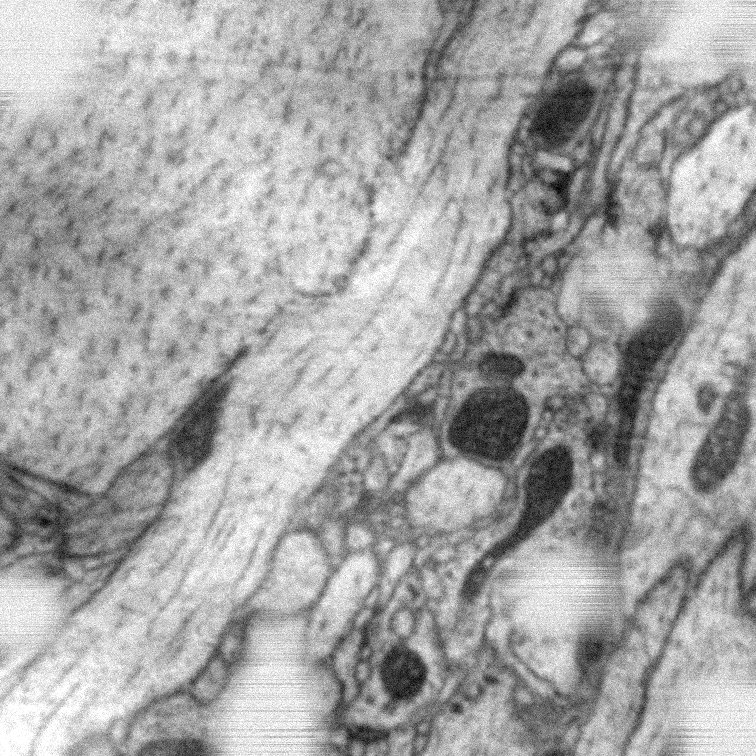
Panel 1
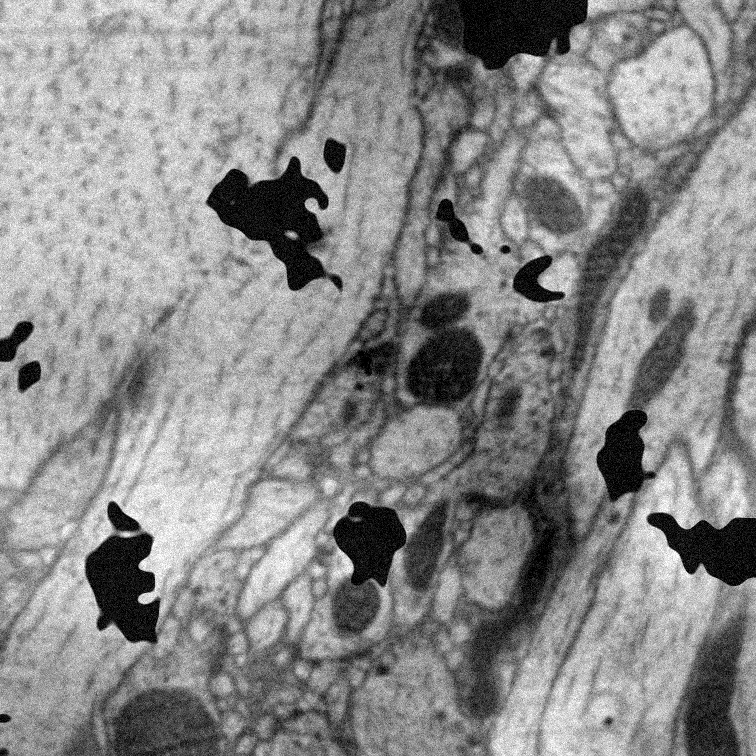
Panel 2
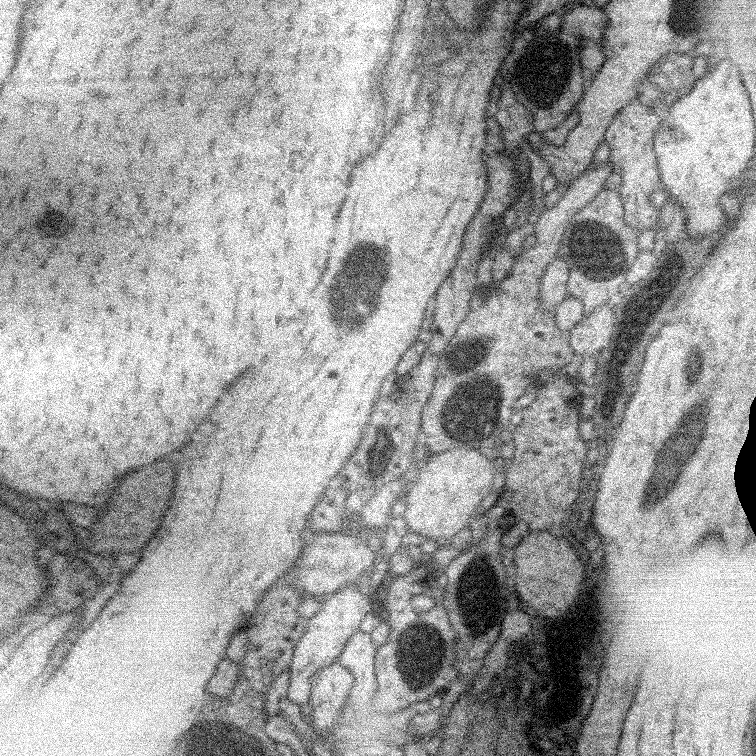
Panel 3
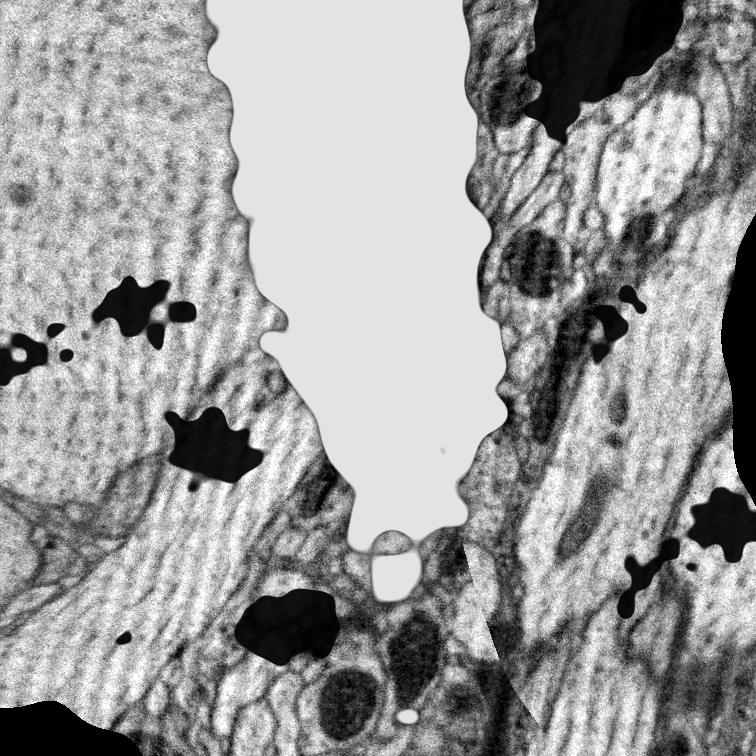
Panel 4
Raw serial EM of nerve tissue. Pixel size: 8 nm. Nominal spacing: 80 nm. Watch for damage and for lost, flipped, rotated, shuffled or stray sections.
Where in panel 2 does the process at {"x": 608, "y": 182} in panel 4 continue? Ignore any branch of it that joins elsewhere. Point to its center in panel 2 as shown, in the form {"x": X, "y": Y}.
{"x": 661, "y": 95}

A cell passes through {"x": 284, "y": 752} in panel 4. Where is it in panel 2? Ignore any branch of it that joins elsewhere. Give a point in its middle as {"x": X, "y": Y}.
{"x": 298, "y": 595}

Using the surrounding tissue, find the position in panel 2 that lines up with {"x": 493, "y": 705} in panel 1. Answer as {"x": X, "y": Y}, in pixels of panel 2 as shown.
{"x": 437, "y": 645}

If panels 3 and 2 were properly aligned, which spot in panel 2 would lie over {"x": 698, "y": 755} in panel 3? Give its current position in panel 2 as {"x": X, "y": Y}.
{"x": 627, "y": 743}

